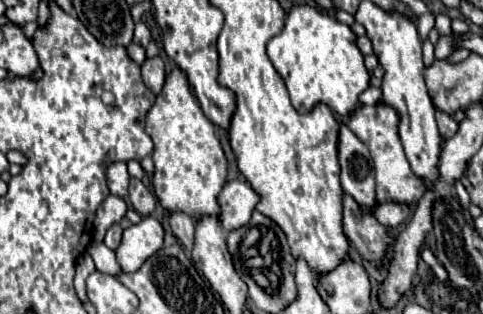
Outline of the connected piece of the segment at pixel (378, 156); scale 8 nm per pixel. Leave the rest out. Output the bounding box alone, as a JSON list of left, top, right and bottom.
[347,103,427,207]

